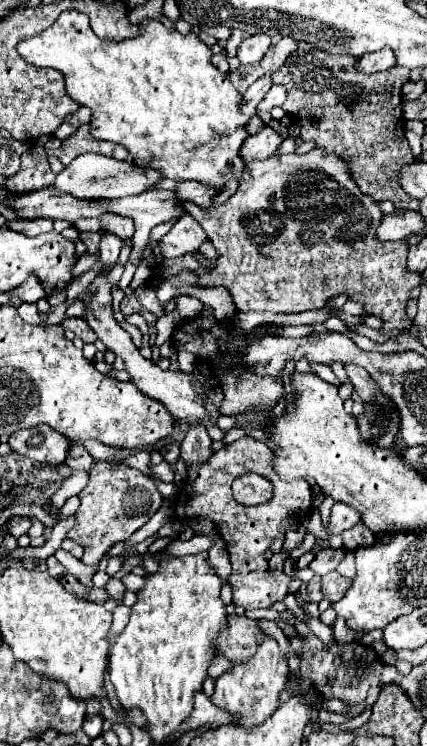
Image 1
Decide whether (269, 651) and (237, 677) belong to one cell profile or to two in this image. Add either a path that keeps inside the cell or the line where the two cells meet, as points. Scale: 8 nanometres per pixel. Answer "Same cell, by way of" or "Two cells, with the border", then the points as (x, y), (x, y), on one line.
Same cell, by way of (237, 676)

